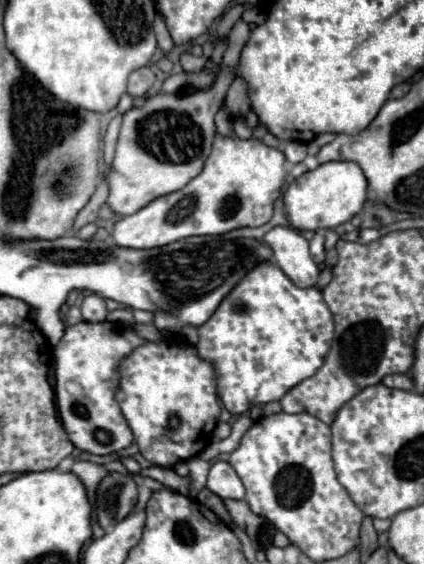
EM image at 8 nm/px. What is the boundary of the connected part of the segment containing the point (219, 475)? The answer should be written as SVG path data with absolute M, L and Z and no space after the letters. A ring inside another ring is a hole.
M215 462L207 476L207 488L219 498L241 500L245 496L245 488L237 472L227 462Z

